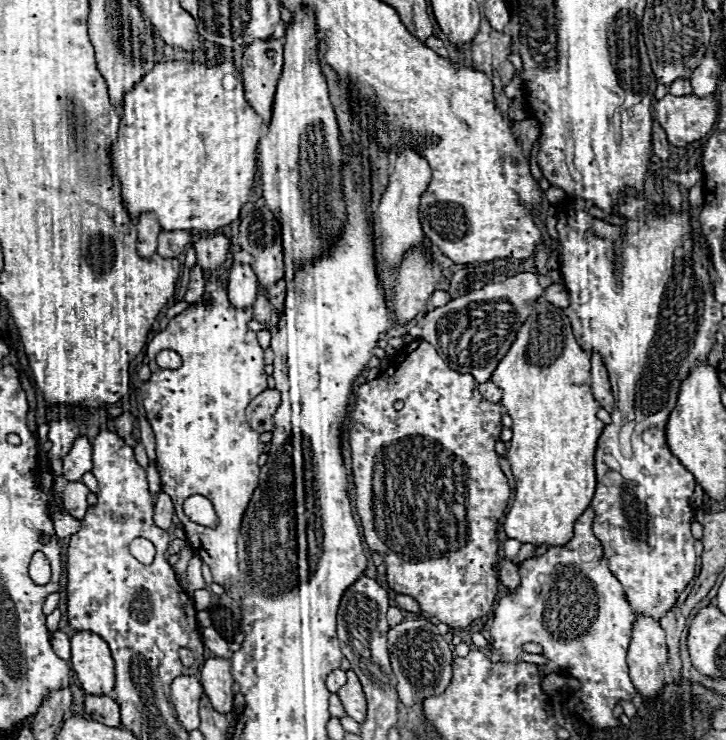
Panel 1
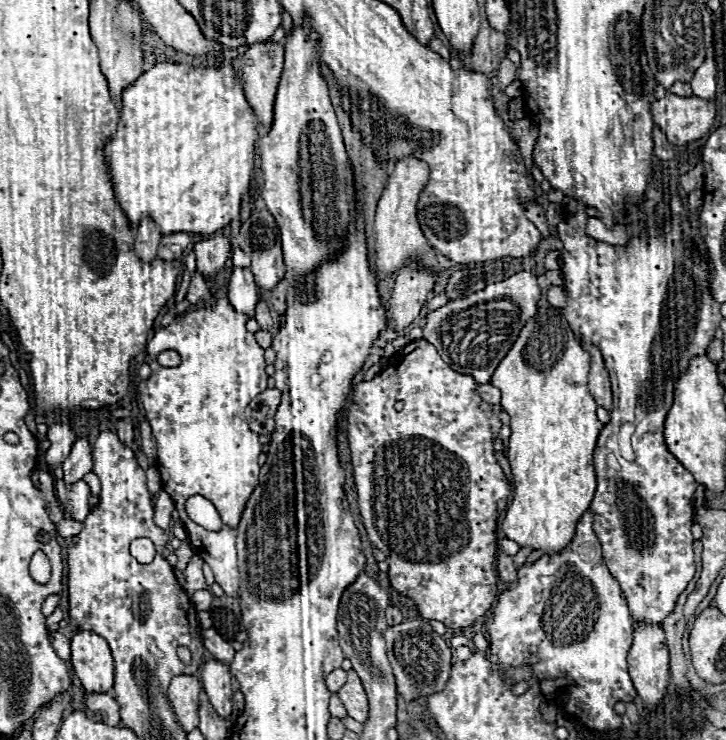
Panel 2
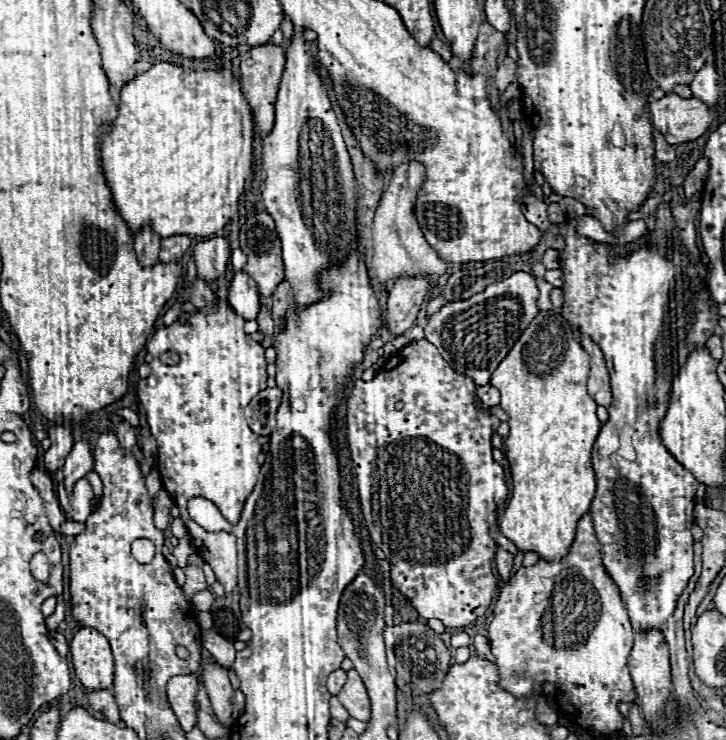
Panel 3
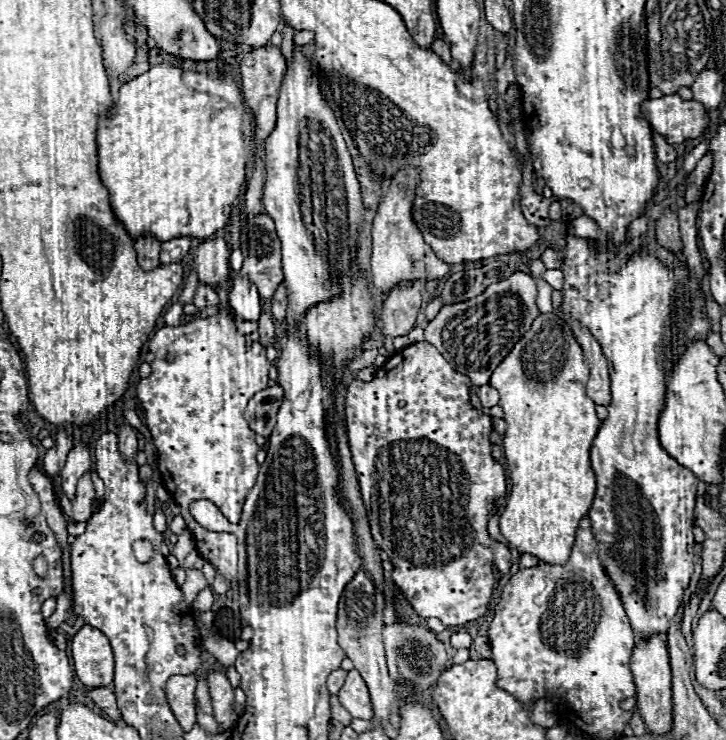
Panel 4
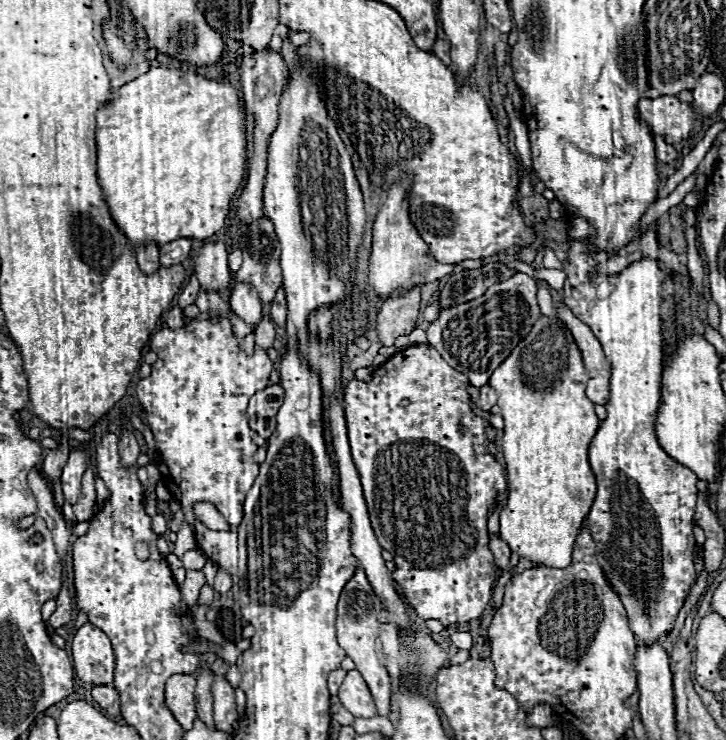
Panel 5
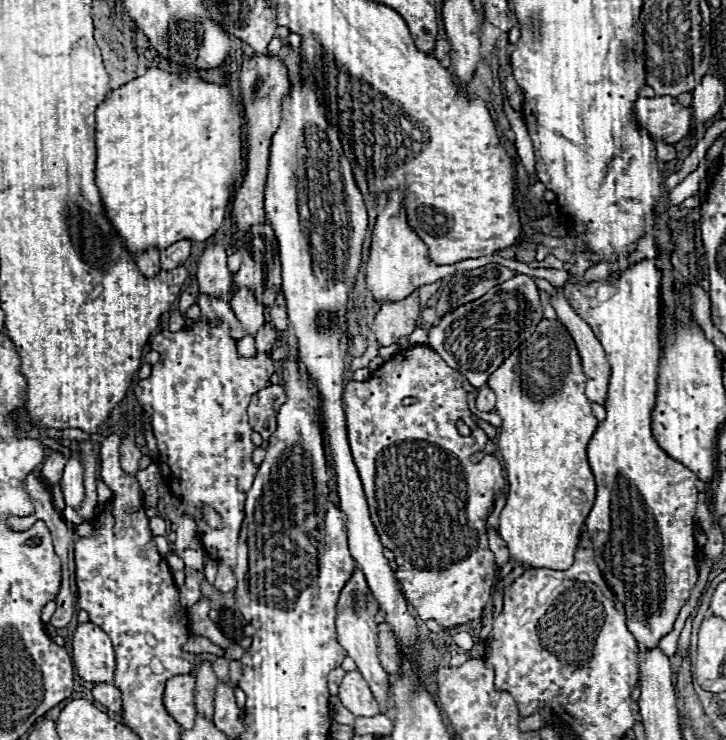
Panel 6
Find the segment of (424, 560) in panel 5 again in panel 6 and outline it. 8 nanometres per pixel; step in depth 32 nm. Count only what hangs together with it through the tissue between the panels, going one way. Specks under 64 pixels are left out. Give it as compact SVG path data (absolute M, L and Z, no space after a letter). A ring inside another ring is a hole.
M414 346L384 362L372 372L370 380L350 380L344 386L348 440L364 484L372 522L382 544L396 554L396 578L402 584L408 604L416 608L422 620L436 620L444 630L480 618L492 596L496 562L488 550L486 520L496 496L500 496L506 486L504 468L492 454L486 454L476 464L470 462L474 452L484 450L488 438L472 420L462 380L464 376L452 370L432 348ZM404 398L414 398L416 402L404 406ZM458 420L470 426L470 436L458 434Z

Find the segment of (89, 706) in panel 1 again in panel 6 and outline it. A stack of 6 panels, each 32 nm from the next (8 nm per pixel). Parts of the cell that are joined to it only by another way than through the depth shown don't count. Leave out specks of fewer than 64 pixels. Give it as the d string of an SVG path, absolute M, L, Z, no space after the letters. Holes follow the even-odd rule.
M96 684L94 690L94 700L100 702L102 706L108 708L108 712L120 712L122 708L122 692L114 684Z

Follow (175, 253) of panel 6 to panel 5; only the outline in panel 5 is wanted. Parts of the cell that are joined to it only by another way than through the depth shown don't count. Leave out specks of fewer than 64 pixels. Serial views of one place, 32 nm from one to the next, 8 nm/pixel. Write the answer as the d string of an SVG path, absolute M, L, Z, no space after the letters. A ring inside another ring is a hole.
M188 238L174 240L174 242L160 248L160 264L164 268L176 266L176 264L184 262L188 258L188 254L190 254L190 240Z

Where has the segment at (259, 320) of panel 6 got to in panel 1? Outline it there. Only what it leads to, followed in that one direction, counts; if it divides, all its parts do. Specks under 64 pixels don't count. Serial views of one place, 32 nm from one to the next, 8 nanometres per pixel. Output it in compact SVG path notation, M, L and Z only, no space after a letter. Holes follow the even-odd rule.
M234 264L230 268L228 278L228 298L232 306L238 310L248 310L254 306L256 296L258 296L258 284L252 268Z

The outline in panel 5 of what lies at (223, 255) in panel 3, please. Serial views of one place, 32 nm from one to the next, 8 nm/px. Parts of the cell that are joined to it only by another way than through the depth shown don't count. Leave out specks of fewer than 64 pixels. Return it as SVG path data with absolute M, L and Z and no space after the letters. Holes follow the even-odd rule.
M218 240L200 248L196 258L196 276L200 280L200 288L206 292L222 292L230 286L232 276L224 242Z

